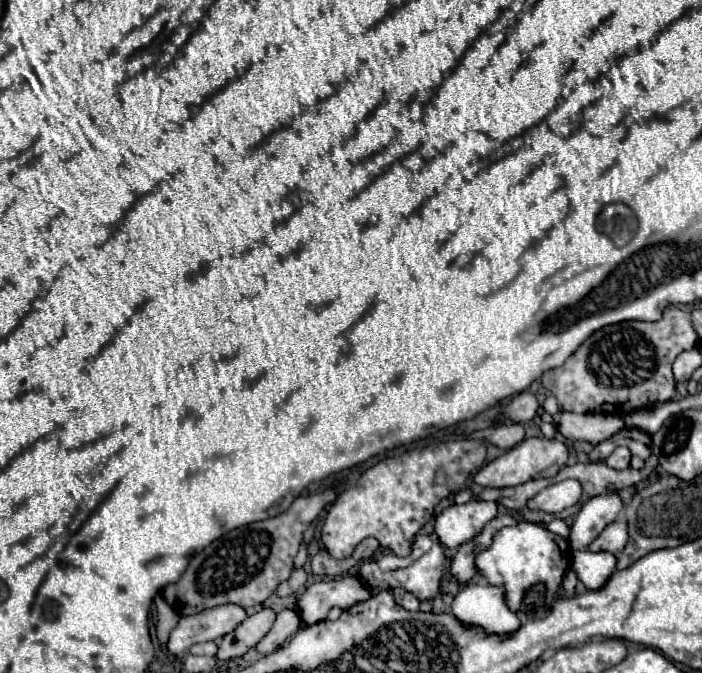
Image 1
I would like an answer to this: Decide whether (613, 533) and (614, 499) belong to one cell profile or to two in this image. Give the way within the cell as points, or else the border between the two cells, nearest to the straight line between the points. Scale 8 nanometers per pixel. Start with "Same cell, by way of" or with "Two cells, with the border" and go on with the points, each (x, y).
Two cells, with the border (588, 549), (588, 546), (608, 524), (615, 522), (617, 517), (622, 516)

